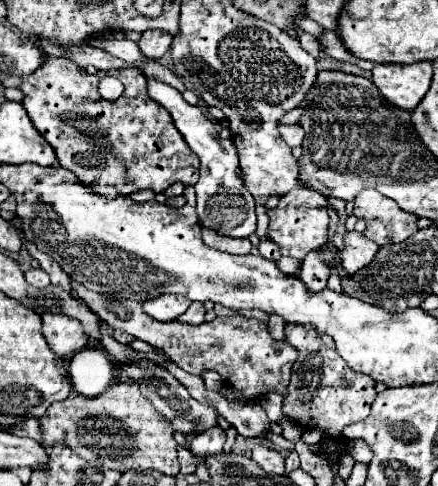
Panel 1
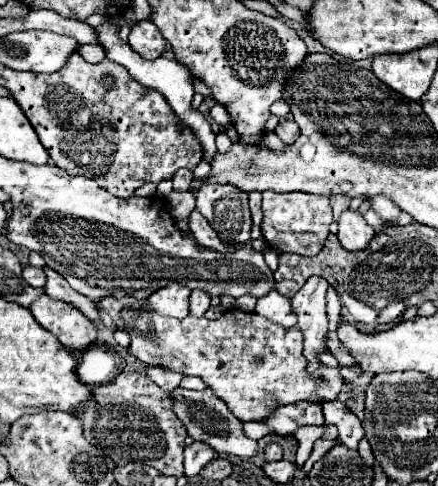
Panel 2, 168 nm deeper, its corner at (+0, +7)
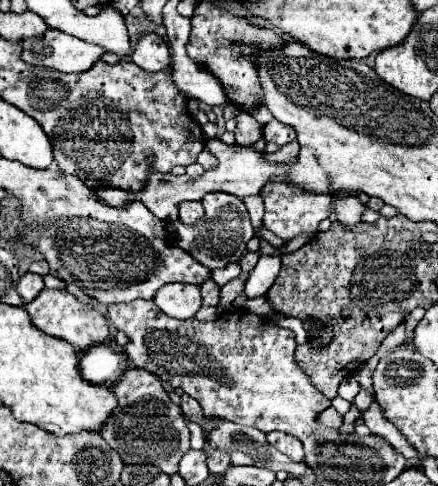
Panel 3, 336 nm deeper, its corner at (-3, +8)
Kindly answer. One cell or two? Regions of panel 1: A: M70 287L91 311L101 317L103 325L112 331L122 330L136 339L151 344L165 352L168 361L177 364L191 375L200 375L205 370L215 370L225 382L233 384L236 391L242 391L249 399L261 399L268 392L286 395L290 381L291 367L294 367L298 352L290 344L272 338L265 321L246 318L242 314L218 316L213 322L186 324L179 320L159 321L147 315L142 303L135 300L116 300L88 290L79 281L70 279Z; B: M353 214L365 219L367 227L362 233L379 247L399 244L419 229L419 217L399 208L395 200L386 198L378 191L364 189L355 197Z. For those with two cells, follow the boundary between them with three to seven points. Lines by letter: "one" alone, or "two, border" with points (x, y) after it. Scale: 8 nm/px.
A: one
B: one

